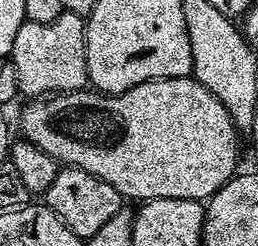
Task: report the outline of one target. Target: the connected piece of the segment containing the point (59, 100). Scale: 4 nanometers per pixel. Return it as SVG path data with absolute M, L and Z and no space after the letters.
M192 75L180 76L179 78L167 78L166 80L148 80L131 90L121 92L117 96L107 96L104 92L96 90L82 90L79 92L63 92L50 95L48 98L33 98L28 101L29 104L21 112L21 132L20 135L31 141L39 150L47 150L51 158L57 160L58 165L87 170L87 174L95 174L103 178L111 186L115 186L117 193L126 201L137 200L144 202L146 200L158 200L159 198L183 198L184 200L208 201L209 197L214 196L225 183L232 178L238 171L237 168L237 136L239 130L234 126L231 114L207 90L198 80L193 79Z

